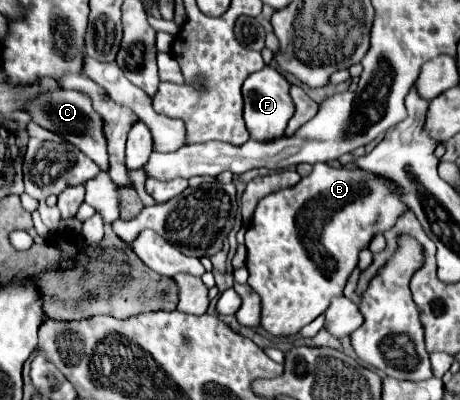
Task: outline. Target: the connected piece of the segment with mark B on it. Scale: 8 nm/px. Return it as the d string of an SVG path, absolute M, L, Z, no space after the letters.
M315 164L313 172L299 180L299 184L265 196L253 214L251 226L245 233L247 283L261 296L261 326L265 316L265 330L273 336L293 336L303 326L321 316L329 300L343 294L343 286L359 262L359 252L369 246L377 232L389 230L407 206L391 192L391 184L371 172L343 166L331 168Z

